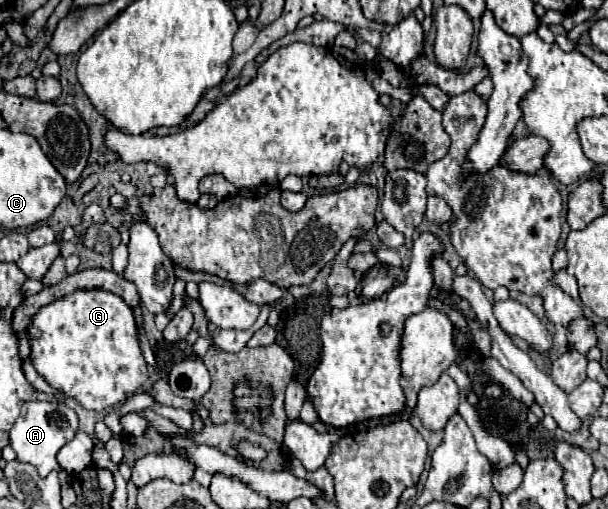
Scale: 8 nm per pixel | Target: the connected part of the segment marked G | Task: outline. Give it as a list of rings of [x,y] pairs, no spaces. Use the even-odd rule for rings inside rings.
[[[79,289],[75,293],[63,295],[53,303],[41,307],[27,329],[31,343],[31,363],[37,373],[59,393],[75,399],[85,409],[101,411],[111,405],[123,403],[129,395],[133,395],[149,377],[147,363],[139,349],[137,325],[133,319],[131,307],[115,293],[103,289]]]

